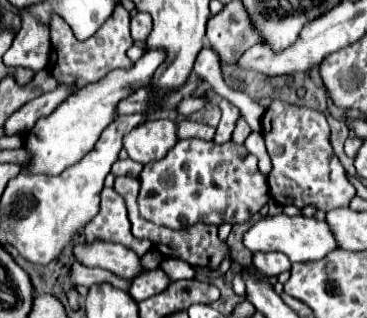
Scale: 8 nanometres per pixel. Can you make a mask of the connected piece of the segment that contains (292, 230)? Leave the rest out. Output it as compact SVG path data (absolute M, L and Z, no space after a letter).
M278 214L274 218L266 216L260 222L256 222L244 234L244 246L252 252L270 252L270 250L284 252L292 262L314 262L314 260L322 260L322 256L334 252L338 248L338 242L334 240L334 234L330 232L330 226L324 220Z

